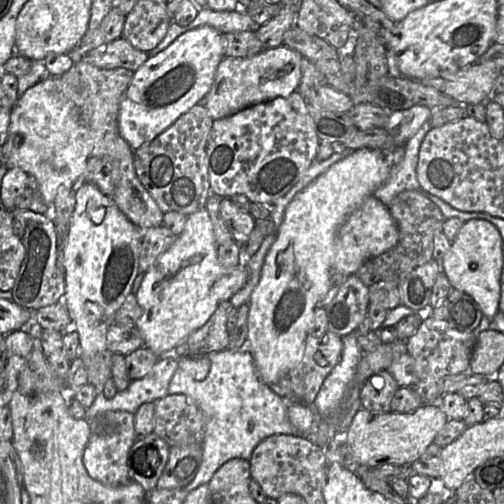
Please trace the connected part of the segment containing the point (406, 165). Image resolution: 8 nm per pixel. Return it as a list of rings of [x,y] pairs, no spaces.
[[[429,121],[425,122],[418,131],[404,144],[402,160],[391,165],[387,180],[374,191],[374,196],[388,207],[392,199],[402,191],[420,190],[416,177],[419,148],[425,134],[432,128]]]

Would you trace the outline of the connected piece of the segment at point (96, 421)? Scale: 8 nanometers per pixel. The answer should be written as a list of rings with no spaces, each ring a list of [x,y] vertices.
[[[103,411],[87,419],[90,437],[83,454],[83,464],[94,480],[108,486],[119,487],[130,482],[128,454],[136,440],[134,414],[128,411]]]

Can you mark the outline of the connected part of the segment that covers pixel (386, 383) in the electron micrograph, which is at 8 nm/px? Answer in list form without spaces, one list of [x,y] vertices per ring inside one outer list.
[[[388,370],[376,372],[361,389],[362,408],[373,412],[391,411],[391,399],[397,388],[398,384]]]

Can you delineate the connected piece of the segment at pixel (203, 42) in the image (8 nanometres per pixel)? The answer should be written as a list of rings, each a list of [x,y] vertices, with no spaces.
[[[202,26],[183,33],[165,50],[149,57],[134,72],[134,76],[121,98],[118,111],[118,132],[120,136],[133,150],[137,150],[154,140],[209,93],[218,65],[224,57],[224,34],[210,26]]]

